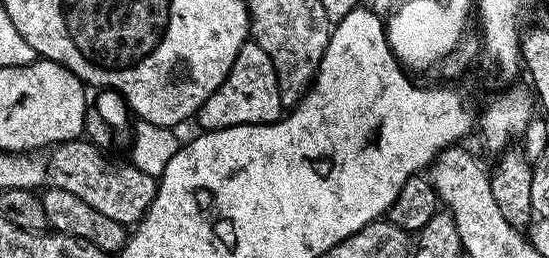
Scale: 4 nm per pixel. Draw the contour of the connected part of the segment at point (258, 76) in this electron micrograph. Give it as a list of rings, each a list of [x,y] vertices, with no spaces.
[[[248,42],[239,50],[231,72],[215,92],[201,105],[197,122],[203,131],[216,131],[237,125],[253,125],[254,123],[278,123],[285,108],[279,102],[279,86],[273,69],[273,61],[269,61],[269,53],[261,49],[255,42]]]

